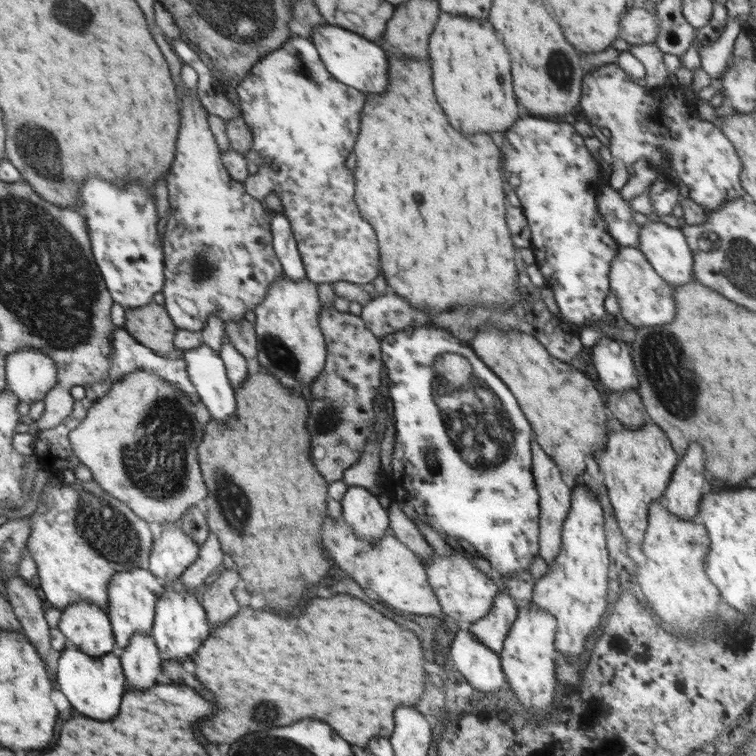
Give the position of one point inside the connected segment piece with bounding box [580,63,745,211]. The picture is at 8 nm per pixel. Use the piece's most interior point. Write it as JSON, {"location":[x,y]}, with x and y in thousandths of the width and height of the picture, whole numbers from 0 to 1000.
{"location":[888,180]}

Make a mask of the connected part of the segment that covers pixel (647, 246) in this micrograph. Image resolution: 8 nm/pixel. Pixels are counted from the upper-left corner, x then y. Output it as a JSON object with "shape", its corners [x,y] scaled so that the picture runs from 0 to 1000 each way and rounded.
{"shape":[[[869,291],[852,298],[847,295],[844,329],[853,336],[862,356],[889,380],[906,377],[917,370],[917,336],[898,300],[885,300]]]}

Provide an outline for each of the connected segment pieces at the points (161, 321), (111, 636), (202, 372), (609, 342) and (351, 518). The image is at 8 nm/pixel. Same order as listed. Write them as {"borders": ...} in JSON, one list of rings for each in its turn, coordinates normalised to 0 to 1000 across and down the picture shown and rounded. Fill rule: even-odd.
{"borders":[[[[202,398],[184,409],[165,410],[163,430],[173,444],[200,460],[209,470],[226,471],[233,462],[231,447],[235,431],[218,407]]],[[[104,795],[82,808],[79,832],[91,844],[93,852],[102,853],[108,861],[124,869],[135,869],[153,861],[153,839],[148,829],[146,812],[138,804],[123,798]]],[[[274,454],[243,466],[243,476],[249,480],[250,499],[284,556],[295,558],[311,548],[311,516],[306,511],[300,487]]],[[[796,440],[796,446],[782,459],[782,479],[794,505],[808,520],[841,516],[845,509],[845,497],[837,489],[832,463],[821,450],[808,448]]],[[[459,642],[448,667],[455,689],[472,710],[492,718],[513,700],[509,667],[487,648]]]]}

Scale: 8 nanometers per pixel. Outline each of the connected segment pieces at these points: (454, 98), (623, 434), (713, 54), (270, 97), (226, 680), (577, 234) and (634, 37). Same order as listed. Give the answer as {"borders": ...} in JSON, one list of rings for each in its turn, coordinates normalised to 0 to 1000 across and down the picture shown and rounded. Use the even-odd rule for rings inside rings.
{"borders":[[[[604,19],[582,20],[582,28],[573,38],[573,50],[567,50],[567,79],[573,82],[573,114],[578,114],[578,135],[589,140],[594,161],[610,177],[628,175],[657,175],[673,169],[684,156],[684,138],[676,122],[673,103],[673,74],[663,53],[655,53],[655,40],[644,26],[626,26]]],[[[861,556],[845,567],[815,565],[804,574],[802,593],[788,612],[796,622],[806,667],[828,716],[847,722],[856,693],[857,668],[873,664],[897,611],[898,603],[889,594],[884,575]]],[[[962,20],[962,29],[954,48],[943,58],[922,63],[926,90],[939,102],[951,102],[958,95],[968,73],[972,52],[981,41],[985,41],[984,34],[975,32],[972,24]]],[[[388,46],[388,50],[382,50],[369,65],[361,66],[348,79],[339,82],[328,101],[319,108],[313,108],[312,118],[317,130],[319,149],[323,149],[320,155],[327,160],[335,176],[335,198],[345,206],[347,217],[351,217],[343,218],[341,226],[332,231],[335,234],[335,254],[328,255],[341,266],[353,262],[360,253],[369,259],[376,278],[374,283],[382,290],[385,304],[393,315],[392,327],[398,339],[397,344],[401,348],[405,366],[415,374],[463,373],[464,376],[479,377],[484,373],[499,373],[499,368],[504,368],[504,339],[501,339],[499,310],[493,310],[493,302],[480,291],[480,283],[475,283],[475,272],[470,270],[471,237],[467,225],[462,225],[462,204],[467,204],[467,193],[470,193],[470,185],[472,185],[475,146],[480,146],[485,124],[478,124],[478,122],[440,106],[433,93],[427,90],[414,58],[393,46]]],[[[446,786],[440,791],[414,791],[401,802],[401,807],[393,815],[377,815],[377,817],[366,815],[366,812],[356,812],[356,810],[340,810],[332,804],[321,804],[319,812],[313,812],[313,817],[306,817],[298,828],[282,829],[280,836],[276,849],[271,849],[271,854],[266,857],[266,865],[261,865],[261,870],[258,870],[261,897],[287,921],[287,950],[282,950],[282,955],[266,955],[266,968],[279,981],[313,981],[313,976],[319,976],[319,971],[329,971],[329,968],[324,968],[327,963],[335,963],[335,968],[345,968],[345,966],[353,966],[361,960],[385,958],[398,950],[417,950],[417,952],[435,955],[435,960],[440,960],[440,966],[446,966],[446,971],[451,971],[451,976],[462,976],[462,981],[480,989],[493,971],[496,974],[517,971],[517,963],[520,963],[517,939],[522,934],[546,934],[552,929],[552,923],[560,918],[560,894],[562,894],[560,865],[557,865],[554,847],[549,844],[549,839],[544,839],[541,833],[533,833],[520,820],[504,815],[483,796],[464,791],[459,786]]],[[[692,152],[684,167],[676,167],[665,177],[663,190],[668,238],[689,267],[701,304],[701,325],[718,368],[720,377],[731,388],[739,413],[747,426],[780,429],[798,418],[798,397],[808,386],[803,378],[807,352],[815,341],[819,323],[806,308],[799,290],[790,276],[790,257],[800,241],[794,241],[791,220],[776,204],[769,179],[755,164],[726,161],[713,155]]],[[[837,11],[827,19],[827,34],[821,34],[821,52],[832,60],[864,57],[869,48],[868,19],[861,20],[853,12]]]]}

